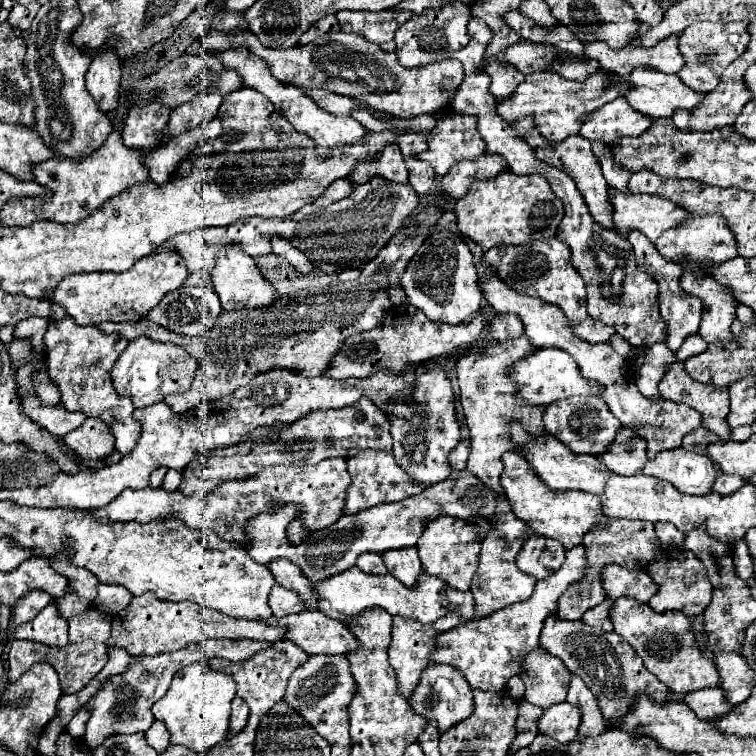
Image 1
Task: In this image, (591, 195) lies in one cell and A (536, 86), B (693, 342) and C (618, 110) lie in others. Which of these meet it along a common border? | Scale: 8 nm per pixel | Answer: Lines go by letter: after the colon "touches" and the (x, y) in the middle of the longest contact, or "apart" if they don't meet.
A: touches (565, 138)
B: apart
C: touches (584, 138)

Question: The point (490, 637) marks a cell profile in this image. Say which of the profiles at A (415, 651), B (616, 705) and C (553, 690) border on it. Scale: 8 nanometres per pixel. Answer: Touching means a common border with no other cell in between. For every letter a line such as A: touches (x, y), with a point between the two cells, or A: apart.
A: touches (436, 640)
B: touches (543, 626)
C: touches (525, 657)

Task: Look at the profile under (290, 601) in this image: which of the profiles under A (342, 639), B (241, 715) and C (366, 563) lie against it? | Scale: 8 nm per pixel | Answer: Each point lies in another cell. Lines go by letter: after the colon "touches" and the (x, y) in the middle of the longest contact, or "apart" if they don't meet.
A: touches (288, 614)
B: apart
C: apart

